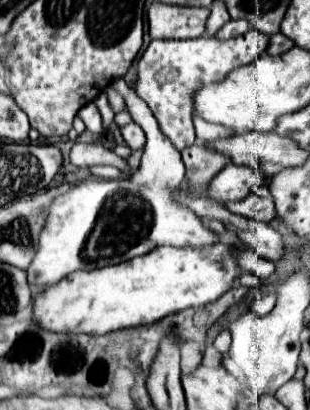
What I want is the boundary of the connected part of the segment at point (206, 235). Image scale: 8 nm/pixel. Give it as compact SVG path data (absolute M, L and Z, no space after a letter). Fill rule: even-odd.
M125 79L113 81L111 87L117 89L121 97L125 97L127 111L147 135L141 165L133 171L131 177L115 181L85 179L75 183L67 193L53 201L47 225L39 235L37 255L27 269L31 285L51 287L73 271L91 271L123 263L133 257L147 255L155 247L163 245L203 249L221 241L219 235L205 227L199 215L195 215L189 207L177 205L177 201L173 201L173 189L179 187L185 179L185 165L181 161L181 153L173 149L173 143L161 133L151 109L145 105L145 101L137 99L133 85L129 85Z

